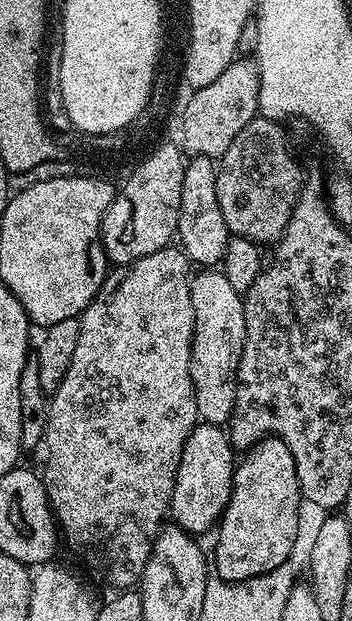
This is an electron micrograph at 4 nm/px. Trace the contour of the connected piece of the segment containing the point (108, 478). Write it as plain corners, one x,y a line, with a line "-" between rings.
170,245
151,253
147,257
139,257
134,263
127,263
110,270
105,276
103,285
97,295
89,302
81,316
79,342
75,345
75,353
71,356
71,365
67,369
59,389
52,392
49,400
49,416
43,440
44,450
49,450
45,459
45,492
49,498
49,506
53,509
53,518
59,524
63,543
73,551
81,554
81,559
101,579
106,579
113,589
129,589
140,584
144,566
151,557
153,543
160,534
163,524
171,511
175,477
179,469
179,457
183,457
183,445
193,432
199,420
195,405
195,385
191,379
191,349
193,348
193,330
195,329
195,309
191,305
191,264
180,246

